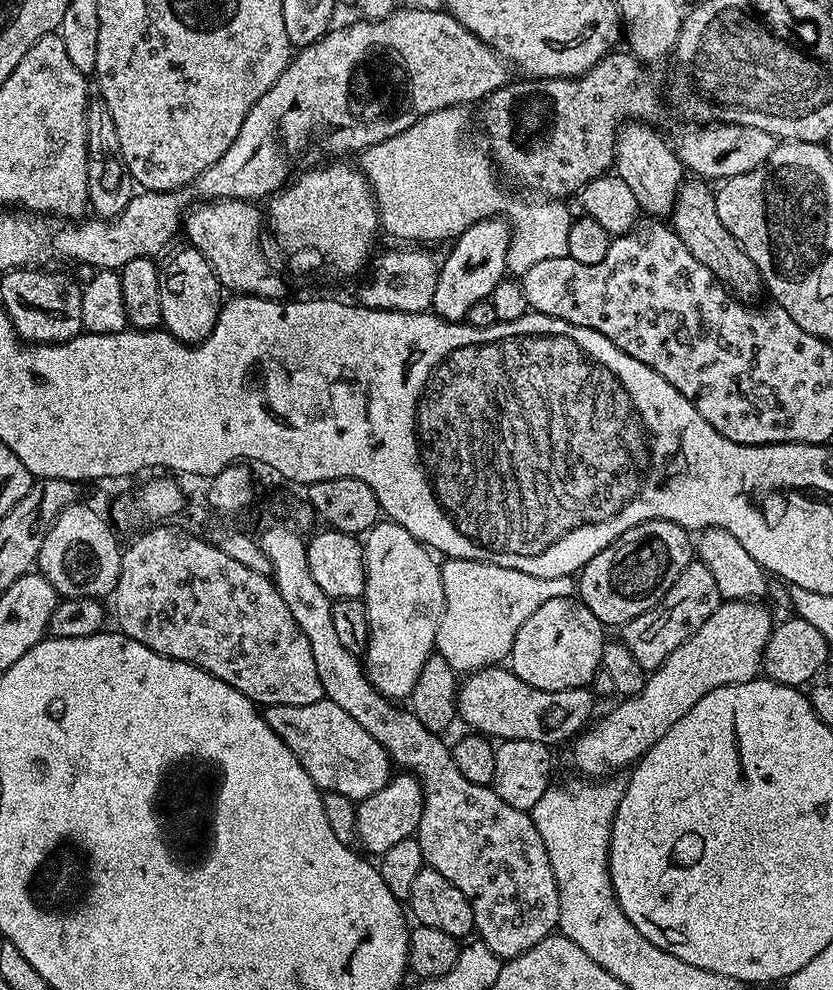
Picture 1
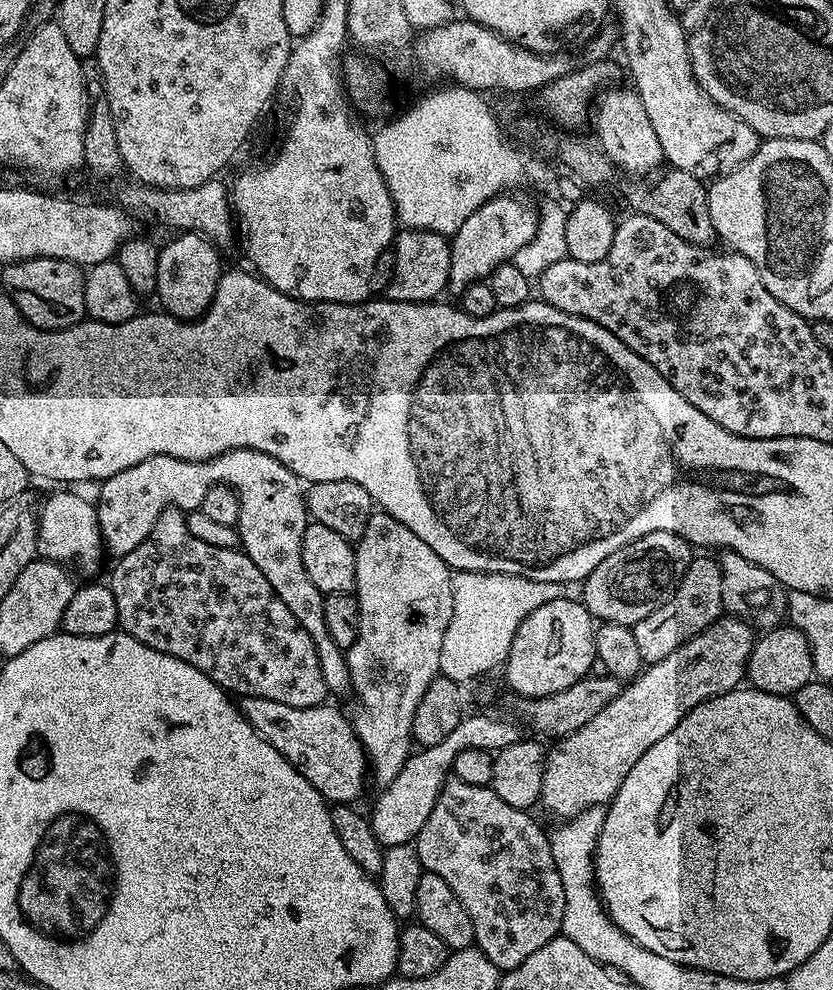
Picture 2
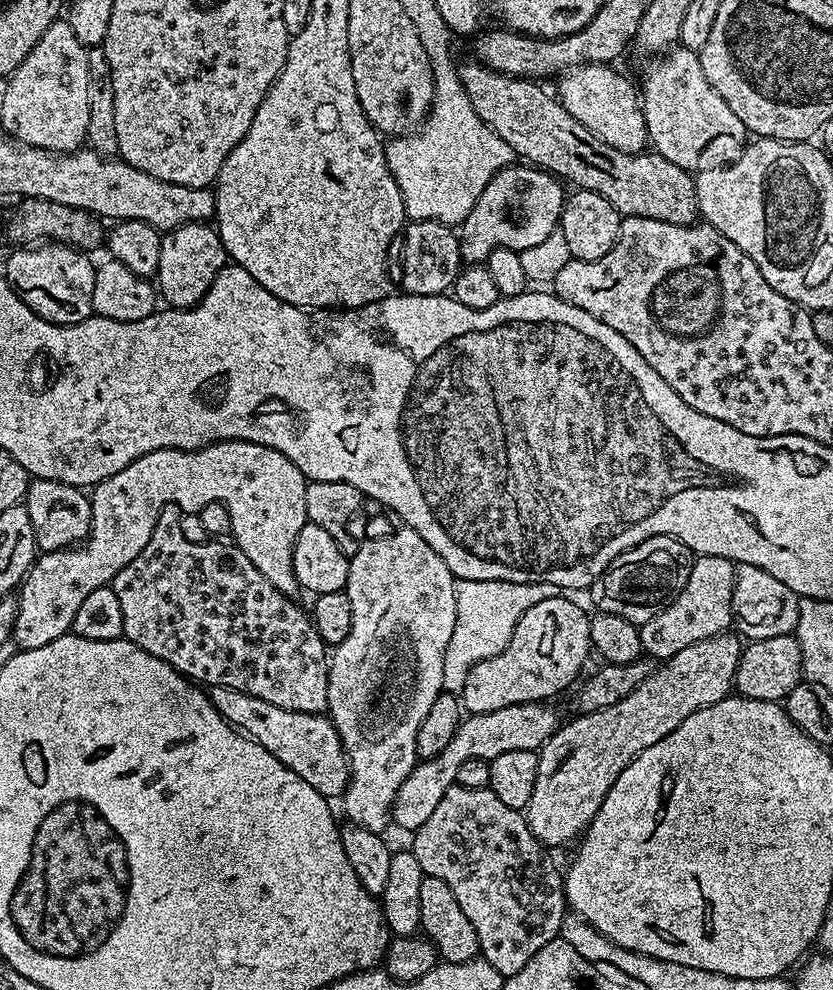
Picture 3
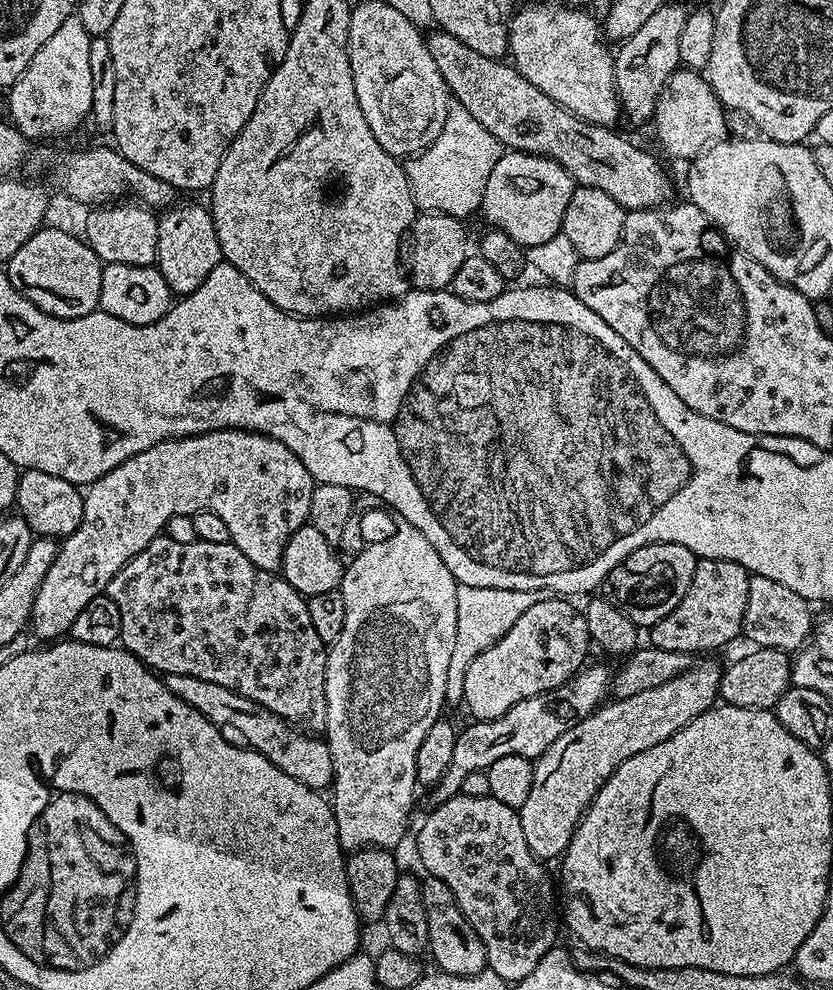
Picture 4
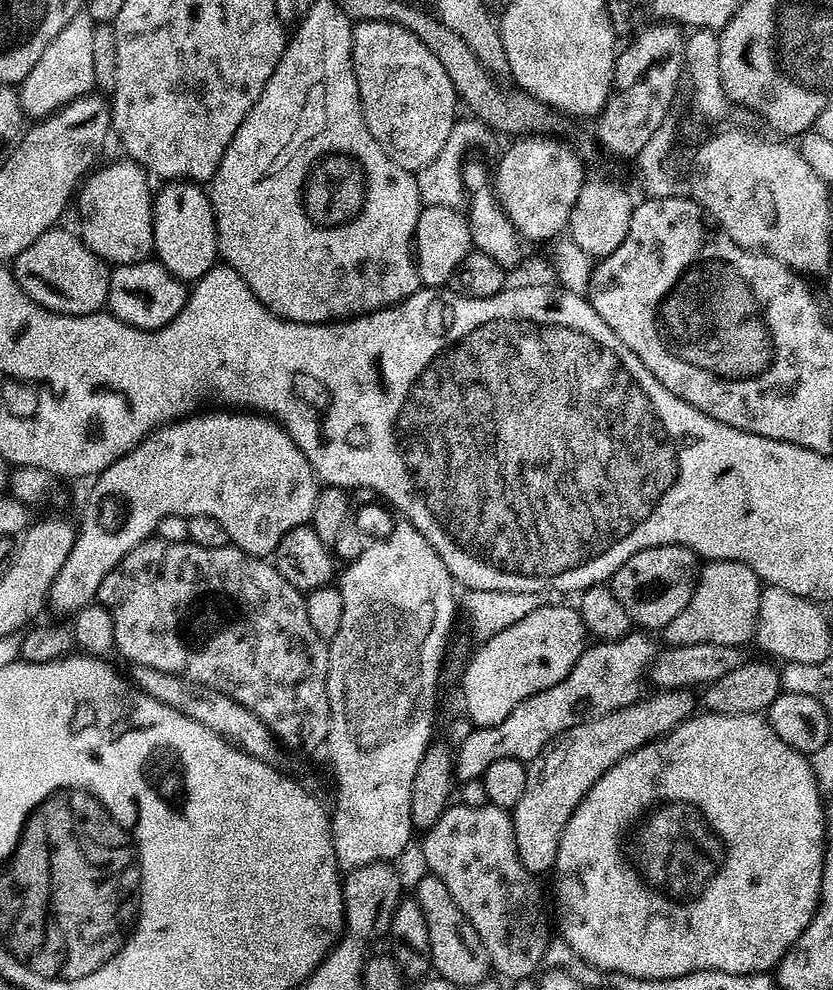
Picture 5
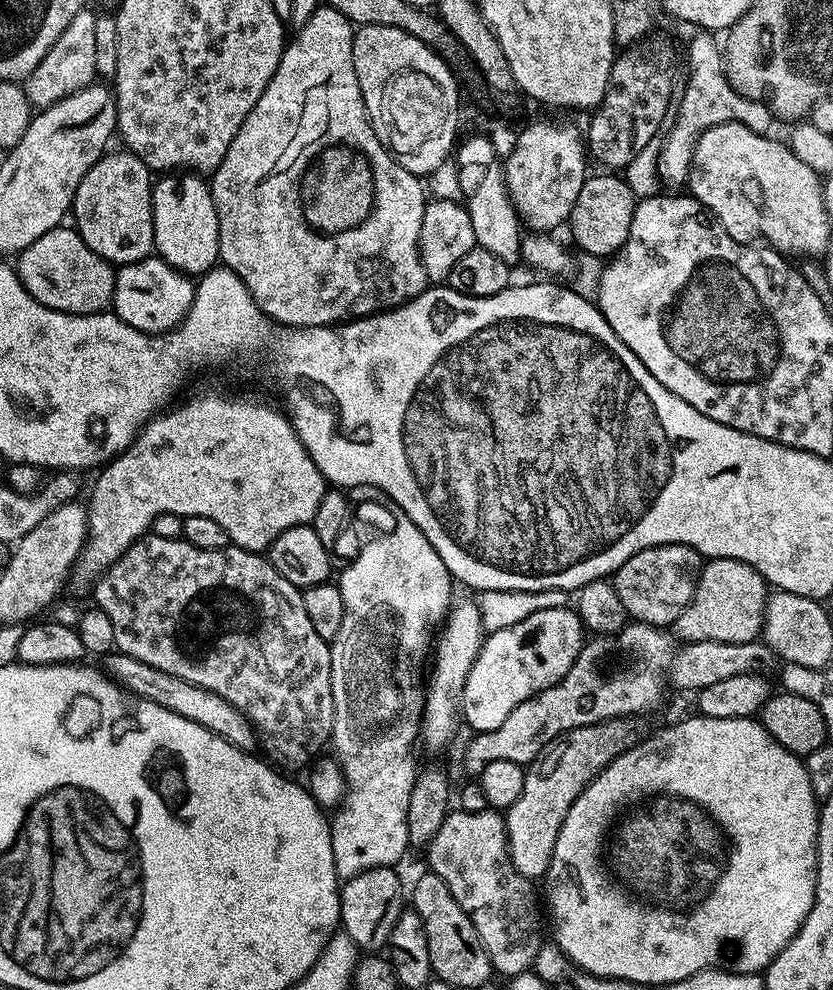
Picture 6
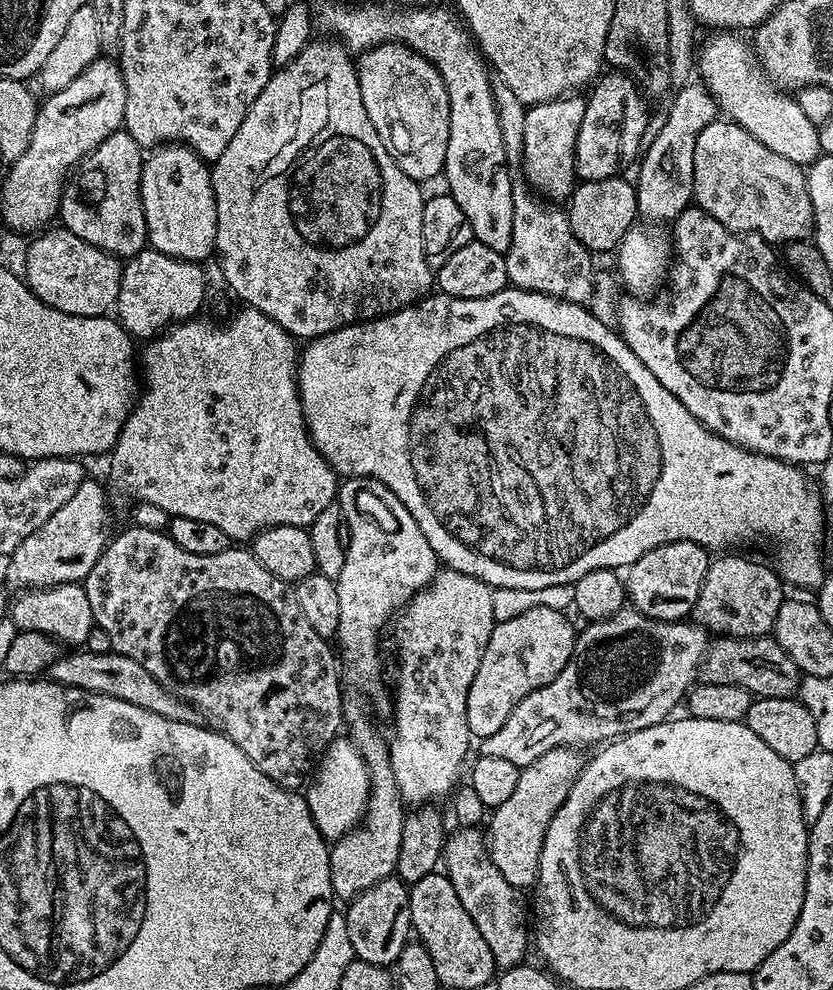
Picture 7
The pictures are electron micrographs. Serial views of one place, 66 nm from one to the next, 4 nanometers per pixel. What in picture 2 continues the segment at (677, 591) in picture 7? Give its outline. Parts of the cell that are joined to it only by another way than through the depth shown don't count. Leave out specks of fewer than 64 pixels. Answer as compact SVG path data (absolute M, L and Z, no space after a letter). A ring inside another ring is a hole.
M655 532L646 534L610 554L610 558L602 558L598 566L594 566L592 573L582 582L584 596L582 603L588 607L588 613L597 621L603 623L620 623L634 625L642 622L646 614L654 614L658 606L662 606L674 595L680 587L680 579L688 573L688 565L692 563L694 555L693 545L683 540L678 534L673 532Z

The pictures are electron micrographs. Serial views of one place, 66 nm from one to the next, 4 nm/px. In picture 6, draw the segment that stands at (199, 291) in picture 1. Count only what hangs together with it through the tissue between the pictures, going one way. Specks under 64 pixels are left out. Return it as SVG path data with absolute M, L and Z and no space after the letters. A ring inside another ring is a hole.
M164 174L152 185L152 225L154 248L171 268L199 278L220 259L218 214L207 179L196 174Z

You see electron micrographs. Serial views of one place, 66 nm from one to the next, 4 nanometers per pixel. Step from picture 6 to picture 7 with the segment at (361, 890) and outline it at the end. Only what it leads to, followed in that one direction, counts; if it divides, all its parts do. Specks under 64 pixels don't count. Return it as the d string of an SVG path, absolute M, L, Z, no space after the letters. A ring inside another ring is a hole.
M390 875L352 897L343 918L355 959L385 966L395 965L413 931L408 890L409 885L395 875Z

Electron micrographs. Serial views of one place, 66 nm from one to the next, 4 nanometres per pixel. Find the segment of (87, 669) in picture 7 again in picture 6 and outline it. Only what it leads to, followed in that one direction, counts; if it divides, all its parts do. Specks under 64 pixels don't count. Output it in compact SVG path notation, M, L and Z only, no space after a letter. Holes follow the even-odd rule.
M113 651L103 657L102 664L104 664L103 671L109 680L119 684L126 691L133 692L135 696L154 702L158 706L166 706L166 710L174 714L182 714L182 718L190 718L190 722L198 722L198 726L218 734L236 748L252 750L257 747L258 738L248 720L213 692L202 690L180 678L174 678L174 674L166 674L166 670L146 666L146 662L138 662L138 658L130 658L124 652Z

